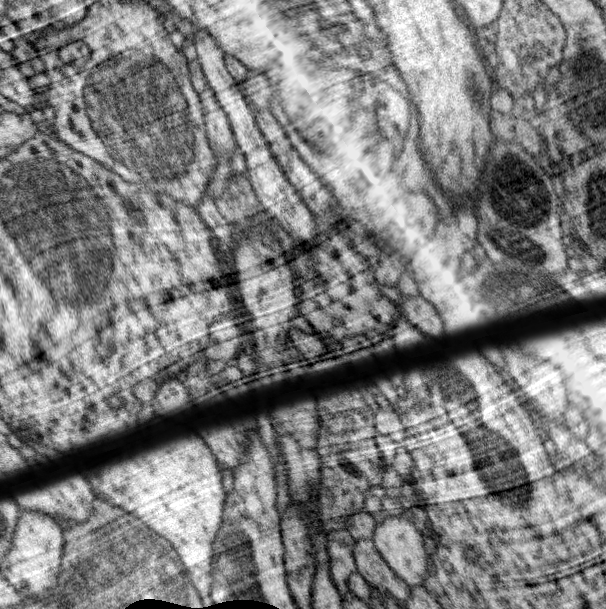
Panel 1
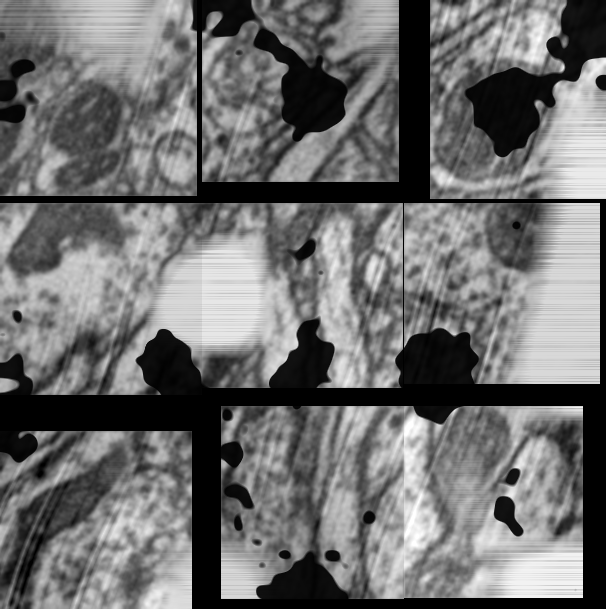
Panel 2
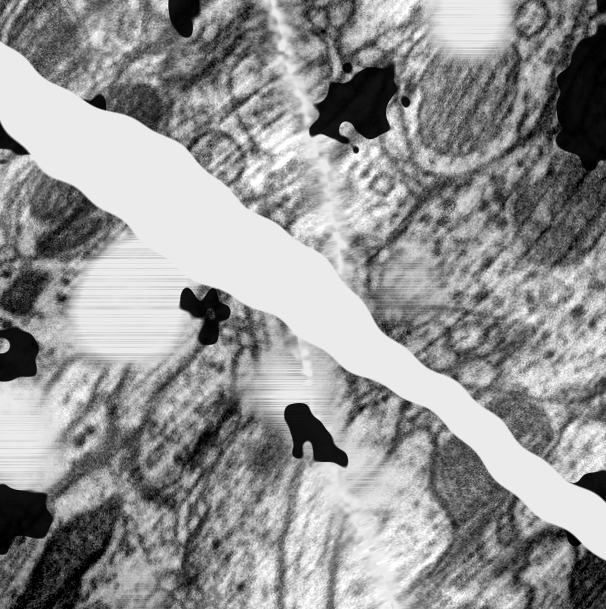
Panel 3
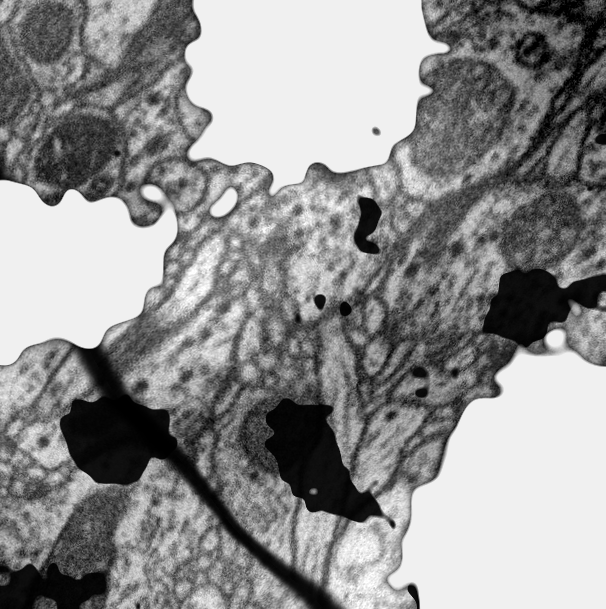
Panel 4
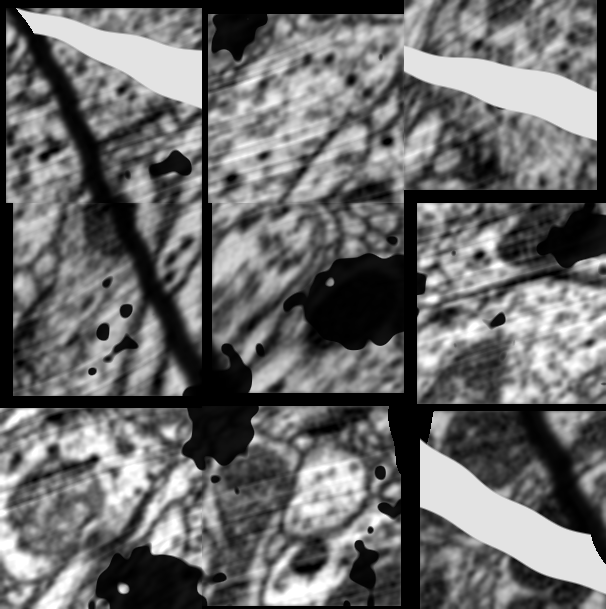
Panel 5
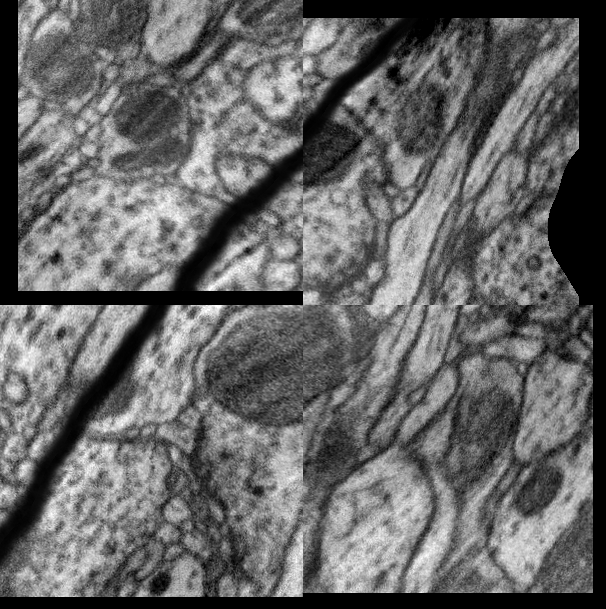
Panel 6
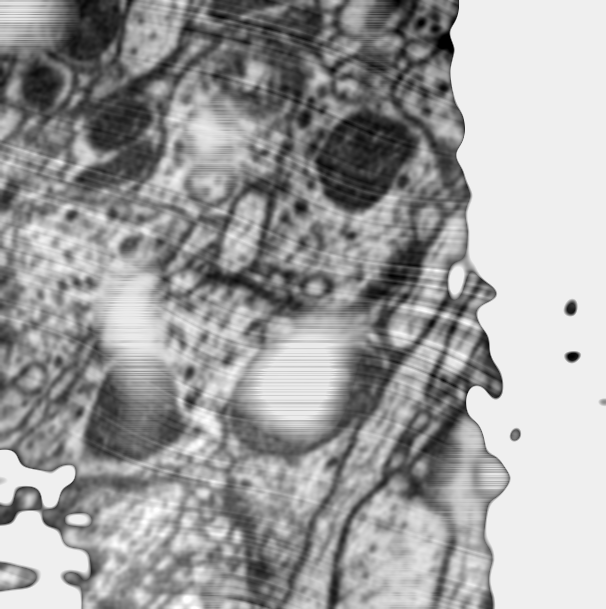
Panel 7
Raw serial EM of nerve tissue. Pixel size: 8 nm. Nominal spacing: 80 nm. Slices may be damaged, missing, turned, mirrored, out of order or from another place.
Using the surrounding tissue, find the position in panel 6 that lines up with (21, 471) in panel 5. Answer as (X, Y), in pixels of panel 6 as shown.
(388, 88)

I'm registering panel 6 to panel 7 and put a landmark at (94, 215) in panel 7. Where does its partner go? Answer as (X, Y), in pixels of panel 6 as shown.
(135, 192)

